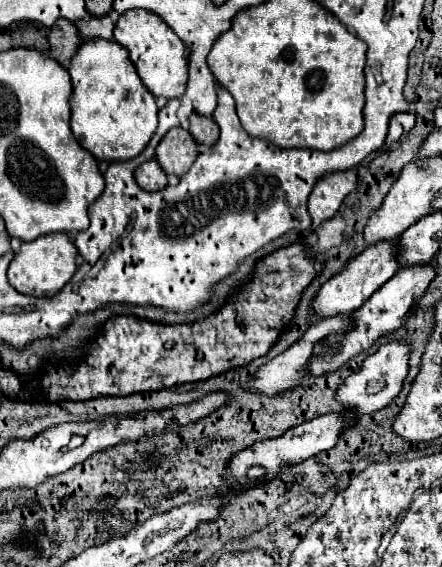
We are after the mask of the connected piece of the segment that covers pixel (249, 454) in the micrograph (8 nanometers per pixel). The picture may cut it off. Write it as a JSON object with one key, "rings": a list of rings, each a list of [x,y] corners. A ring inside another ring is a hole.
{"rings":[[[345,412],[341,416],[337,414],[331,414],[331,416],[319,416],[315,420],[309,420],[309,422],[303,422],[299,424],[299,428],[289,428],[283,436],[279,436],[279,440],[263,440],[263,444],[253,444],[253,448],[245,448],[243,452],[237,452],[229,464],[227,464],[227,470],[223,474],[223,480],[227,482],[227,486],[231,490],[247,490],[247,488],[253,488],[255,484],[251,484],[251,480],[247,480],[247,468],[259,464],[259,468],[263,468],[263,472],[267,472],[267,480],[263,480],[263,484],[267,484],[269,480],[273,480],[283,468],[289,468],[289,466],[295,466],[299,462],[303,462],[305,458],[309,456],[315,456],[323,450],[329,450],[335,446],[341,430],[349,424],[353,424],[355,416]]]}

